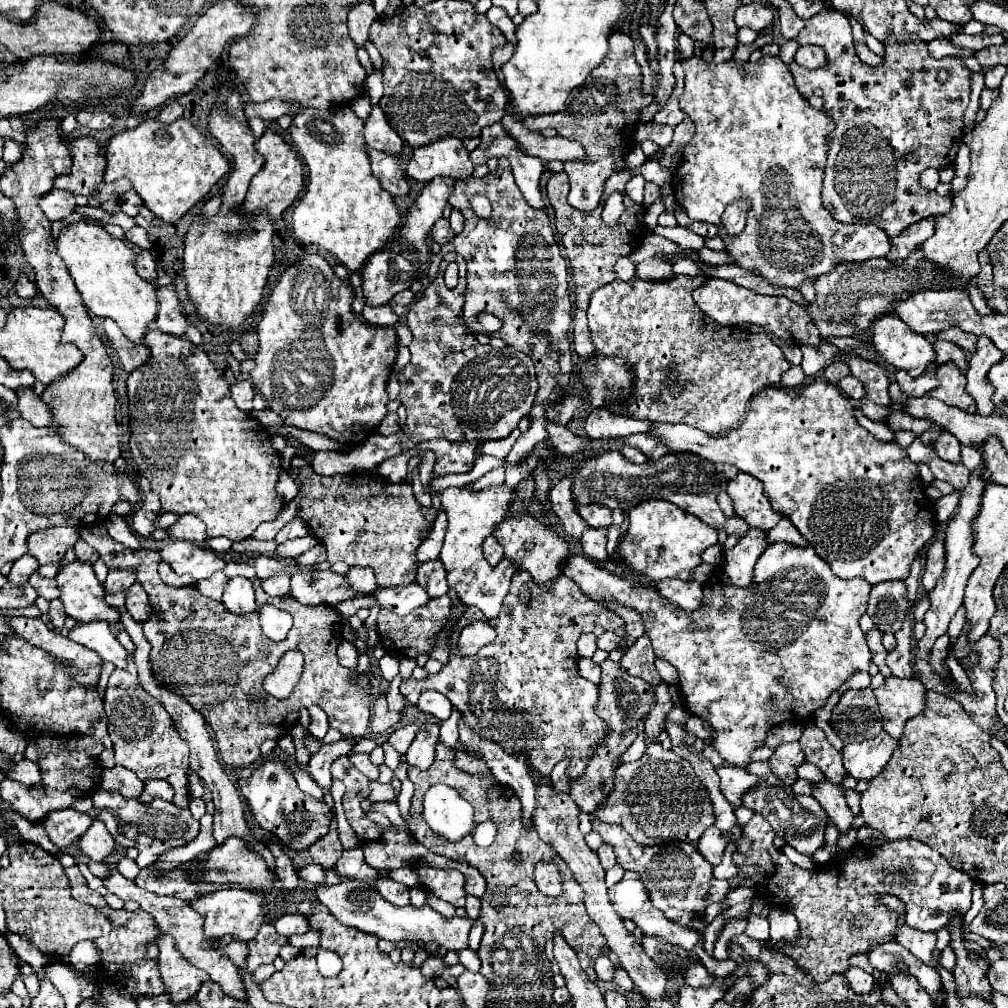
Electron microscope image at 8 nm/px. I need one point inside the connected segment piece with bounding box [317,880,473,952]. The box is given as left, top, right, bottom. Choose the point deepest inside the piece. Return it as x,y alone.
356,903

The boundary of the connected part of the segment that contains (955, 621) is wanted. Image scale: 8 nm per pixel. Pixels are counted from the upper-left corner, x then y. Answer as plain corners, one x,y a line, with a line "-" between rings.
961,606
955,614
954,618
951,620
948,627
947,634
949,636
950,646
955,644
957,641
957,638
959,637
959,634
965,625
965,622
965,609
963,606

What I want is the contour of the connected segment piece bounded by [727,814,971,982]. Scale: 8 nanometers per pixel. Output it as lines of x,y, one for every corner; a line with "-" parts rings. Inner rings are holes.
753,814
753,818
741,828
741,838
733,840
735,850
745,856
745,862
737,866
739,874
729,882
729,890
737,890
745,886
745,880
753,882
753,890
757,896
767,904
767,902
777,902
777,906
789,908
797,922
799,922
799,936
795,942
767,942
767,948
781,952
789,958
795,960
803,972
811,974
815,982
827,982
833,974
843,974
849,970
849,958
855,954
865,954
873,946
879,946
883,942
891,942
897,936
897,918
899,914
885,904
879,902
879,896
883,894
893,894
905,904
905,922
907,926
921,930
921,932
937,932
939,928
947,926
951,914
955,910
967,912
971,906
971,876
965,872
959,872
953,868
937,850
931,850
927,844
903,838
903,840
887,840
883,846
861,846
859,850
849,850
849,852
839,852
835,858
831,858
825,864
815,864
811,870
803,870
795,866
793,862
787,860
779,848
773,844
775,830
771,824
761,816

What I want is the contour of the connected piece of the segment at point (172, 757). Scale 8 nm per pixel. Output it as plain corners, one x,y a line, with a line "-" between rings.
129,654
129,666
119,670
115,668
109,676
109,686
105,692
105,714
107,714
107,730
113,742
115,762
125,766
137,774
139,780
161,778
169,782
175,790
173,804
179,808
189,808
191,796
187,790
189,776
189,746
179,738
175,724
169,712
157,702
151,694
143,690
137,678
135,662

